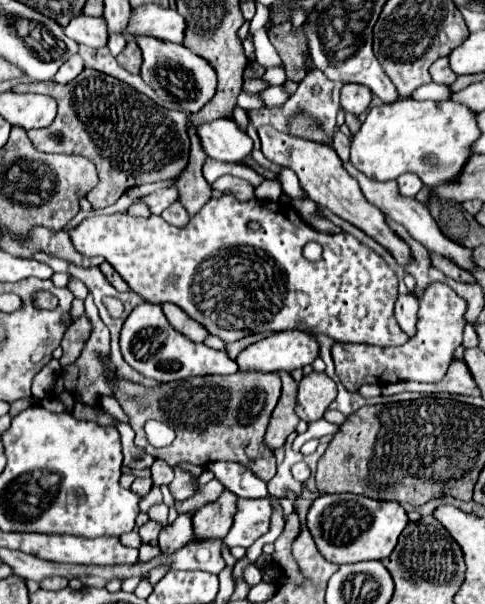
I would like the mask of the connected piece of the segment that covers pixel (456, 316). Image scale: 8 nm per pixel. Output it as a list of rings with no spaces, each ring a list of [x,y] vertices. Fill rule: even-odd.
[[[429,284],[419,298],[417,334],[409,338],[407,344],[395,348],[379,348],[371,344],[333,344],[331,354],[341,384],[349,392],[359,392],[363,384],[395,384],[403,380],[439,382],[453,360],[453,352],[463,342],[463,328],[467,324],[463,316],[465,308],[465,298],[457,296],[447,284]]]

